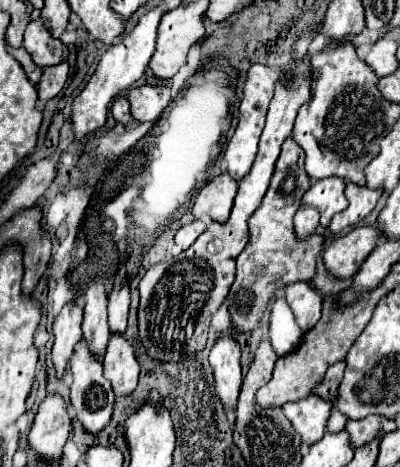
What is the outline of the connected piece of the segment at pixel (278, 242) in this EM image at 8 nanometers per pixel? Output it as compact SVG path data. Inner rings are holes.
M286 138L262 206L248 220L248 244L236 260L236 280L230 286L228 294L228 312L232 316L236 332L252 332L258 328L266 306L278 290L300 280L310 280L314 276L316 258L322 248L322 236L306 238L306 242L300 242L294 234L292 224L294 214L300 208L300 200L310 184L310 176L304 170L304 150L292 138Z

